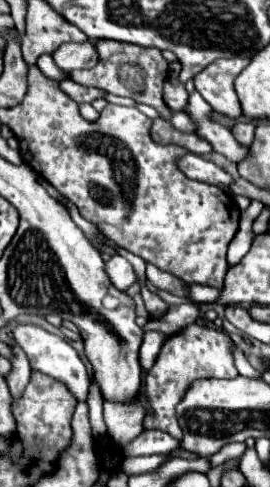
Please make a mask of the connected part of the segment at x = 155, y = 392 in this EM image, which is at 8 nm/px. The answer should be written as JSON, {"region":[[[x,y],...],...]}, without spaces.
{"region":[[[191,324],[169,336],[165,346],[161,348],[157,362],[147,372],[143,380],[143,394],[153,408],[153,416],[145,416],[145,428],[159,428],[169,432],[171,436],[181,440],[181,428],[175,418],[175,406],[183,398],[189,384],[197,378],[237,378],[239,372],[235,368],[233,358],[233,340],[223,330],[213,330],[201,324]]]}

